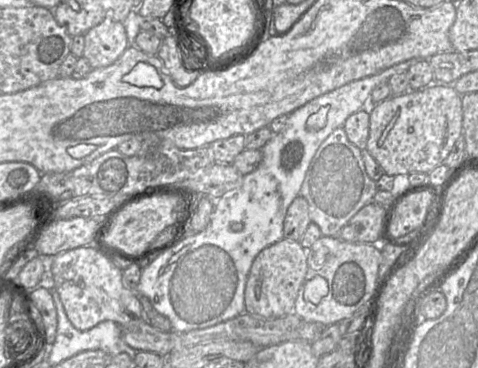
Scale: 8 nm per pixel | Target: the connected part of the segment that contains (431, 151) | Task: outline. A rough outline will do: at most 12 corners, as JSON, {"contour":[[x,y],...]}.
{"contour":[[432,83],[370,105],[366,150],[429,174],[462,134],[462,95]]}

